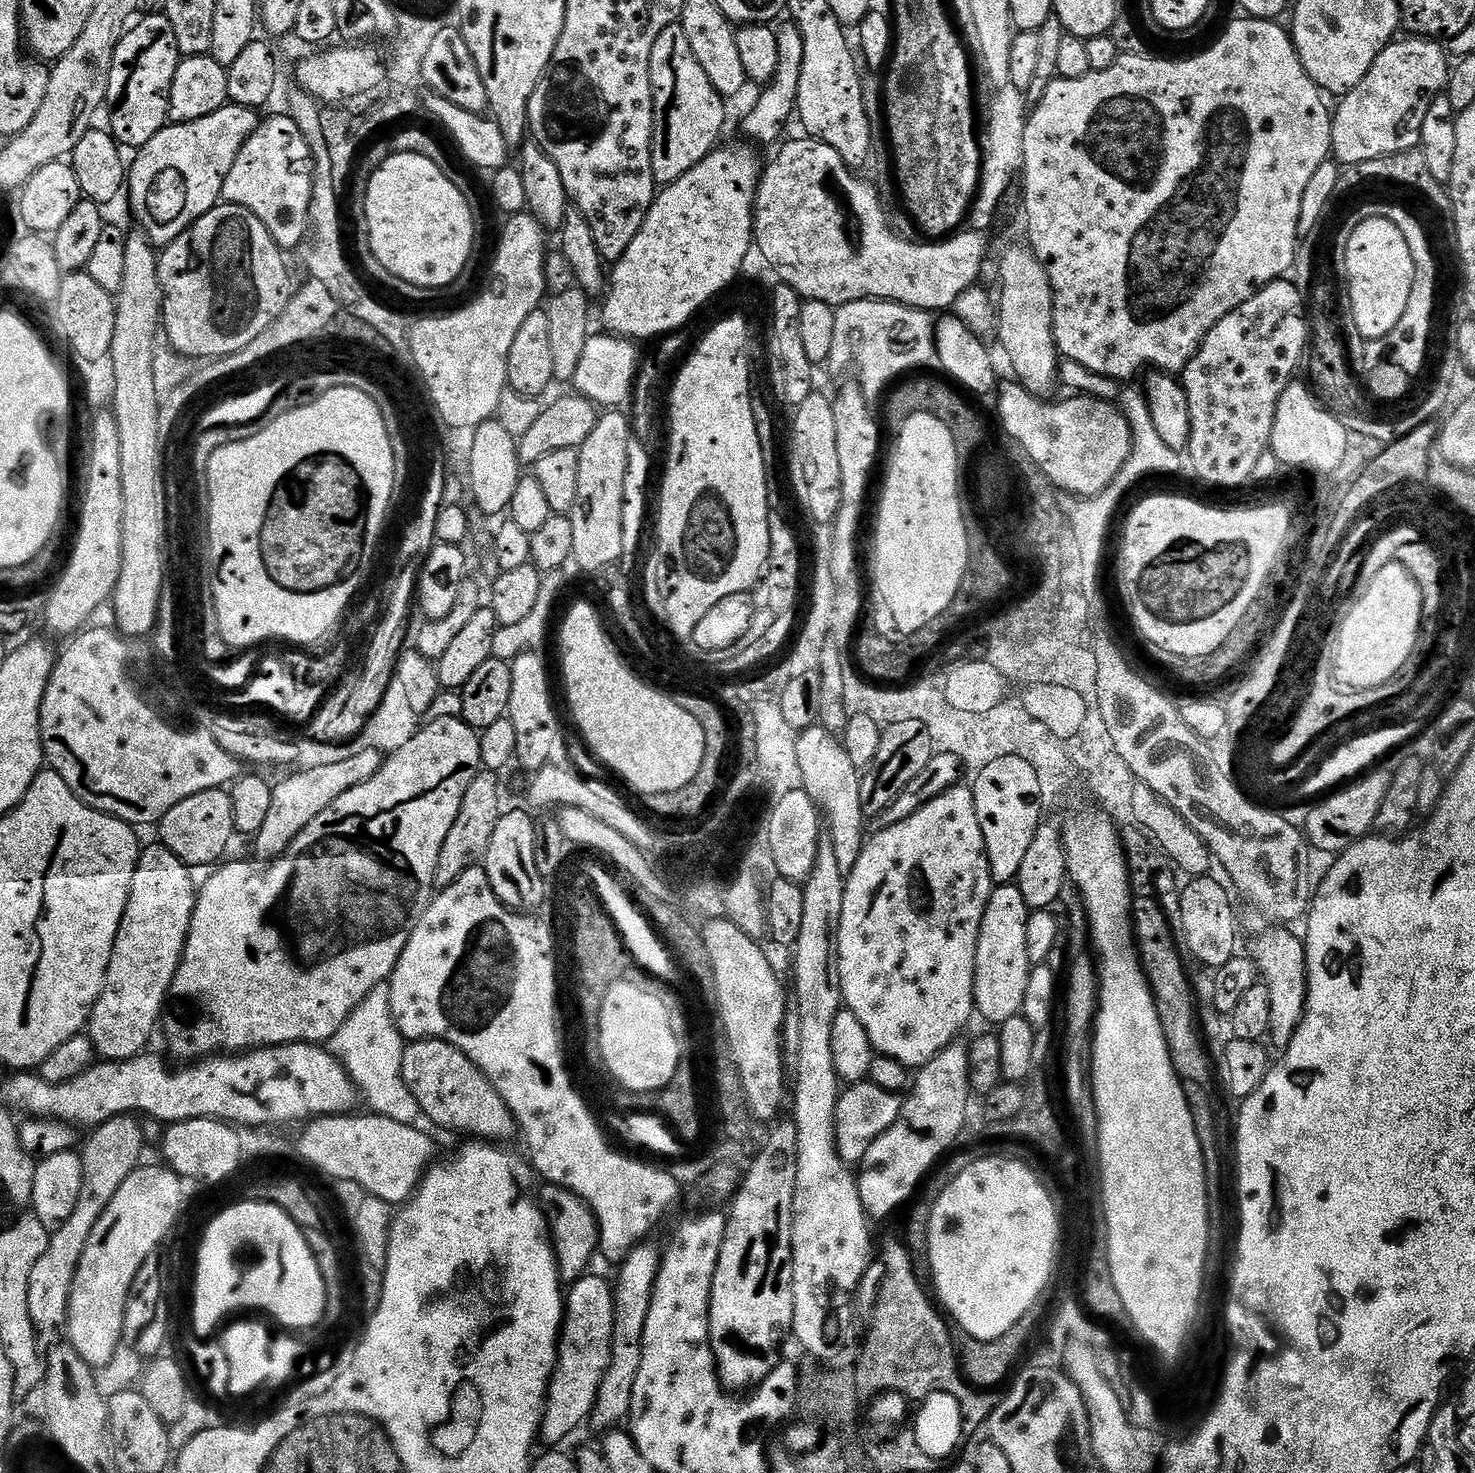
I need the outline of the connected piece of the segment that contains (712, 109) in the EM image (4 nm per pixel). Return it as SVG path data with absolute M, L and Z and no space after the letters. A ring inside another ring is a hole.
M679 22L662 30L662 34L658 34L654 42L654 50L650 54L650 86L654 98L650 162L657 185L667 186L682 178L682 174L694 170L694 166L698 166L698 162L707 158L713 148L721 143L720 131L724 128L726 100L718 94L718 90L714 90L714 86L710 86L710 78L706 78L706 70L698 66L698 58L694 58L694 50L690 50L686 30L682 30Z

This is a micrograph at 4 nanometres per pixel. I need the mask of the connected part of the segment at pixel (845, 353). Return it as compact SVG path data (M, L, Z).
M855 300L839 305L834 318L834 346L830 346L827 367L836 372L853 368L865 396L883 397L895 376L903 377L908 374L903 372L933 361L935 323L931 313L896 304L893 300Z

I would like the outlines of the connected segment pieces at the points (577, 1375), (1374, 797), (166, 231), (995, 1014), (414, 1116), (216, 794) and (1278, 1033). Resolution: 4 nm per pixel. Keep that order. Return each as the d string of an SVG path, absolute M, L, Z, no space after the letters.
M585 1274L567 1289L564 1322L556 1349L556 1368L548 1384L539 1439L548 1446L560 1446L583 1424L589 1423L602 1378L610 1366L614 1338L614 1288L600 1276Z
M1387 771L1385 773L1375 772L1368 774L1373 774L1373 776L1365 775L1363 779L1356 782L1361 782L1361 784L1353 783L1351 786L1348 786L1353 786L1353 788L1345 787L1343 790L1340 790L1345 790L1345 792L1337 791L1335 794L1332 794L1337 794L1337 796L1329 795L1327 797L1329 800L1325 804L1318 805L1309 814L1306 836L1310 841L1311 847L1316 852L1317 850L1328 852L1331 848L1336 847L1340 847L1340 850L1347 849L1350 842L1355 841L1357 838L1367 837L1375 829L1376 819L1378 818L1378 806L1382 806L1382 798L1386 798L1386 790L1392 781L1392 777Z
M234 103L223 104L214 114L206 114L206 118L198 118L185 124L169 123L161 132L154 134L146 146L136 153L136 161L131 161L126 172L126 197L132 203L132 212L136 215L139 231L145 232L148 239L157 246L174 242L178 234L182 234L202 214L221 203L224 194L226 174L230 174L230 166L234 166L234 158L260 127L261 117L246 106Z
M1015 883L1002 884L993 887L990 894L990 902L986 906L986 914L982 914L982 926L980 927L980 933L978 934L978 950L976 951L976 977L974 978L974 994L976 995L975 1011L978 1016L981 1016L984 1020L989 1020L992 1026L999 1026L1006 1022L1006 1018L1014 1018L1021 1015L1024 1011L1024 999L1026 998L1026 982L1028 981L1028 974L1030 971L1030 965L1026 958L1026 922L1028 921L1028 913L1030 909L1026 898L1022 898L1022 890L1018 890Z
M387 983L374 986L374 990L366 994L364 1001L352 1011L346 1022L342 1022L338 1034L334 1034L330 1041L332 1055L344 1065L363 1103L365 1100L375 1115L394 1118L394 1122L403 1124L416 1124L422 1113L402 1078L405 1047L406 1041L392 1017Z
M215 788L206 790L202 794L194 794L178 802L174 810L167 812L158 821L159 828L159 843L170 849L183 864L196 870L206 867L207 864L215 865L225 859L224 851L227 850L228 843L231 842L236 832L232 793L223 788Z
M1272 926L1252 944L1250 958L1260 971L1260 980L1270 990L1270 1026L1267 1039L1272 1040L1271 1047L1277 1050L1287 1048L1294 1038L1298 1026L1304 1017L1304 1007L1308 997L1308 971L1304 957L1304 942L1284 926Z

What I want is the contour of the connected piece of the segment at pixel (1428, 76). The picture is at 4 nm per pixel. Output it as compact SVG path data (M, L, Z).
M1403 38L1387 44L1374 58L1374 66L1335 105L1332 151L1341 165L1359 166L1374 158L1408 152L1417 147L1431 103L1447 89L1450 59L1443 43L1427 38Z

